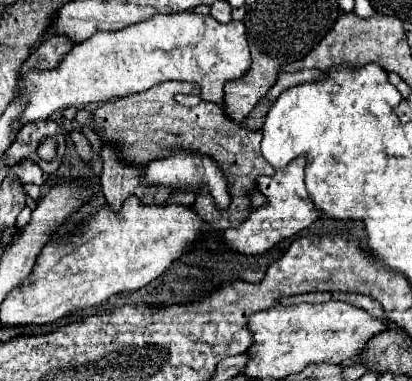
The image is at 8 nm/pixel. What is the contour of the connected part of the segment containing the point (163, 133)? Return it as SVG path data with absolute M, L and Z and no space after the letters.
M168 81L158 84L146 92L132 94L114 102L106 102L94 112L94 122L100 128L106 128L106 142L116 144L120 154L128 162L148 164L156 158L166 158L174 152L198 152L210 156L226 176L228 192L232 204L228 210L220 210L214 198L208 194L208 188L202 186L194 202L194 210L214 228L226 228L222 224L240 224L250 212L250 196L246 188L254 188L256 178L262 174L272 174L274 168L264 160L260 152L261 130L246 130L242 124L230 120L224 110L212 102L200 102L198 106L186 108L174 100L176 94L199 94L200 87L189 82Z

